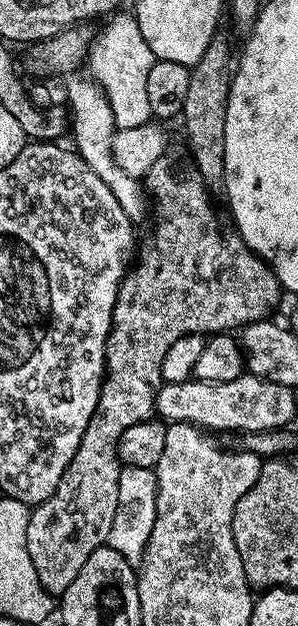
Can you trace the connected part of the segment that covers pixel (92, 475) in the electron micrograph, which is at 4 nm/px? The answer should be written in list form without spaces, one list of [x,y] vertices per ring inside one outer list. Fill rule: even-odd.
[[[171,157],[160,158],[146,176],[146,190],[154,203],[154,214],[160,221],[156,230],[156,254],[160,258],[144,258],[140,266],[127,271],[120,282],[120,291],[112,313],[112,331],[104,353],[104,383],[100,389],[98,408],[82,432],[78,452],[66,468],[58,488],[45,501],[29,513],[26,528],[26,550],[38,572],[40,586],[53,596],[63,596],[66,588],[74,584],[74,576],[82,572],[82,564],[90,560],[90,552],[107,543],[110,524],[114,524],[114,512],[118,512],[118,480],[120,479],[120,457],[118,440],[130,424],[145,422],[153,417],[156,397],[164,382],[163,361],[171,345],[187,334],[211,336],[221,332],[232,332],[252,322],[263,322],[280,302],[282,287],[278,276],[266,262],[241,240],[235,232],[227,234],[220,223],[220,214],[212,203],[209,187],[196,172],[179,174]]]

